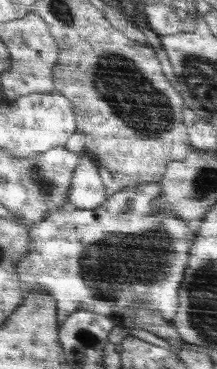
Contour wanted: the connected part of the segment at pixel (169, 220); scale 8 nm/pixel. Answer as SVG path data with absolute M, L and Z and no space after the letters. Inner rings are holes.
M158 183L123 188L112 193L112 199L98 209L59 209L42 223L34 223L30 228L33 239L31 253L19 263L20 280L28 285L29 294L36 288L50 291L59 304L59 326L81 310L91 310L100 315L112 317L124 310L142 308L160 314L168 321L176 315L179 307L178 287L184 279L184 269L188 263L188 251L192 251L192 241L196 233L188 228L188 221L181 220L173 211L155 212L154 199L162 193Z

